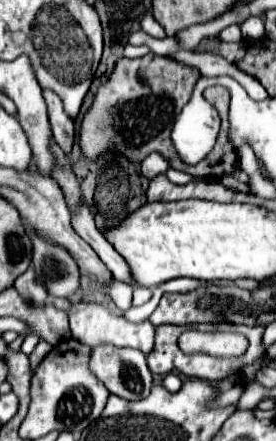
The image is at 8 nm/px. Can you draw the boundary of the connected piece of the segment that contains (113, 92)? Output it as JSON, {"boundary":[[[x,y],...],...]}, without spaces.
{"boundary":[[[146,54],[142,58],[122,58],[118,60],[114,72],[100,86],[92,108],[84,116],[80,130],[80,148],[86,158],[96,158],[106,150],[120,150],[132,162],[142,162],[150,152],[160,152],[170,160],[170,166],[176,170],[184,170],[192,176],[228,176],[238,170],[238,154],[230,144],[228,136],[220,136],[216,142],[216,154],[206,156],[198,164],[182,164],[178,160],[178,152],[174,152],[174,144],[170,140],[170,132],[174,126],[174,118],[184,108],[186,100],[190,100],[190,92],[198,82],[200,72],[186,64],[180,64],[168,56]]]}

